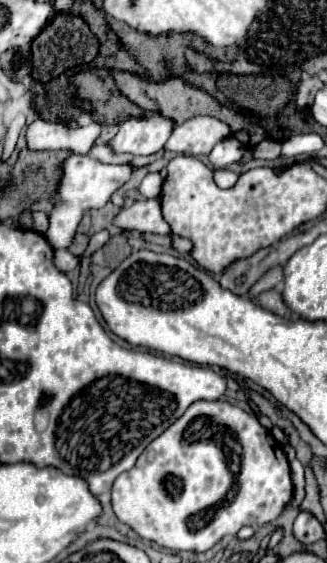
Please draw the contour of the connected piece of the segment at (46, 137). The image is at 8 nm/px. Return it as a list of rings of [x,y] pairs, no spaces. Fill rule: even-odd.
[[[39,119],[27,127],[27,147],[31,151],[69,149],[73,153],[87,155],[95,145],[99,133],[101,123],[89,123],[85,127],[67,127]]]

